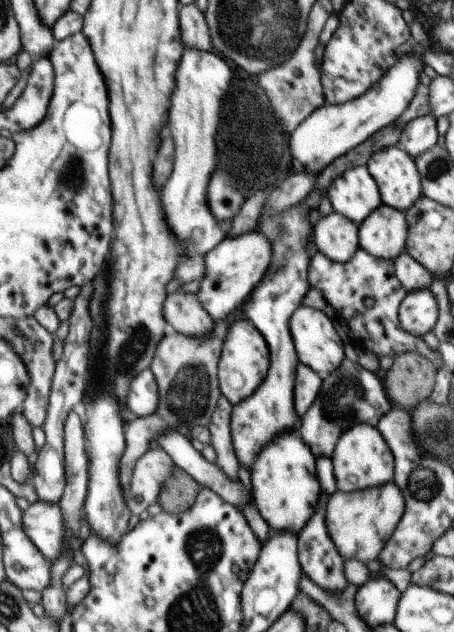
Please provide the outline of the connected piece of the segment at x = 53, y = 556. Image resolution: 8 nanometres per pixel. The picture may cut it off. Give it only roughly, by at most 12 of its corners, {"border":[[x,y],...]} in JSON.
{"border":[[38,500],[23,512],[23,529],[51,562],[82,551],[68,541],[59,502]]}

